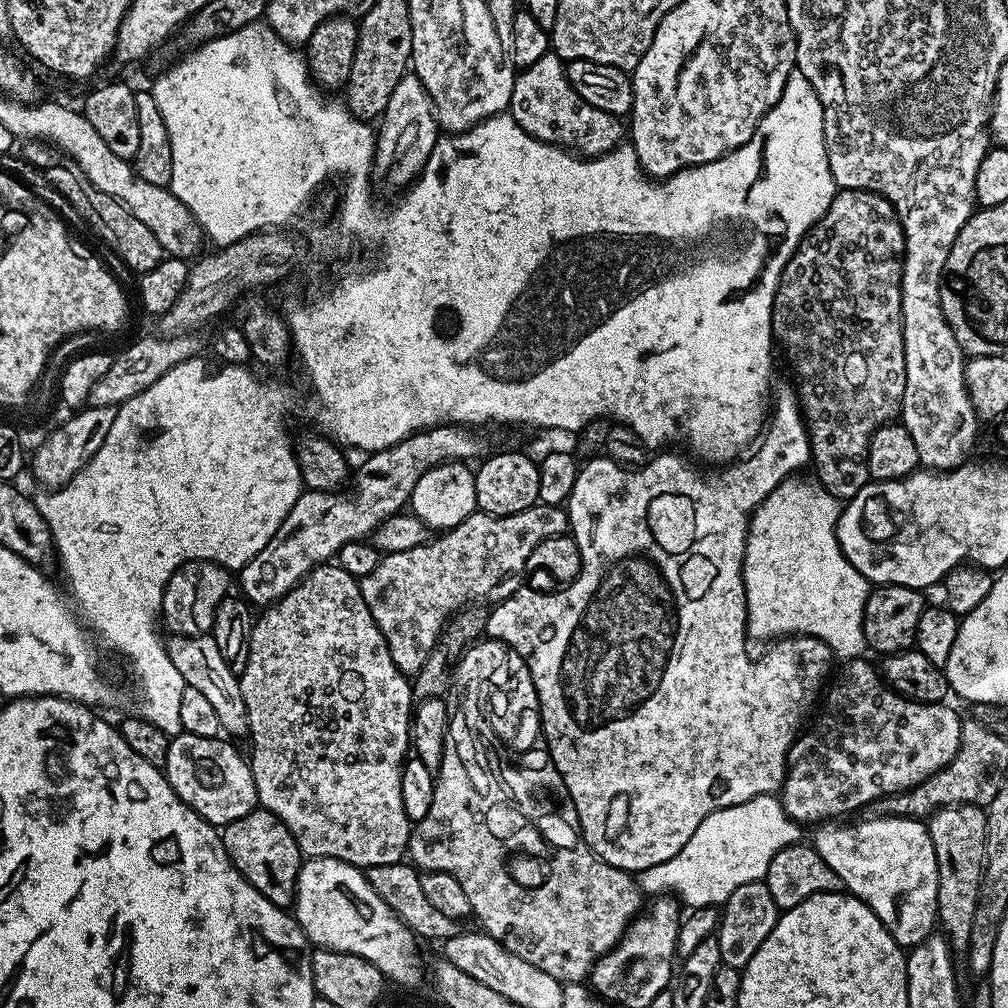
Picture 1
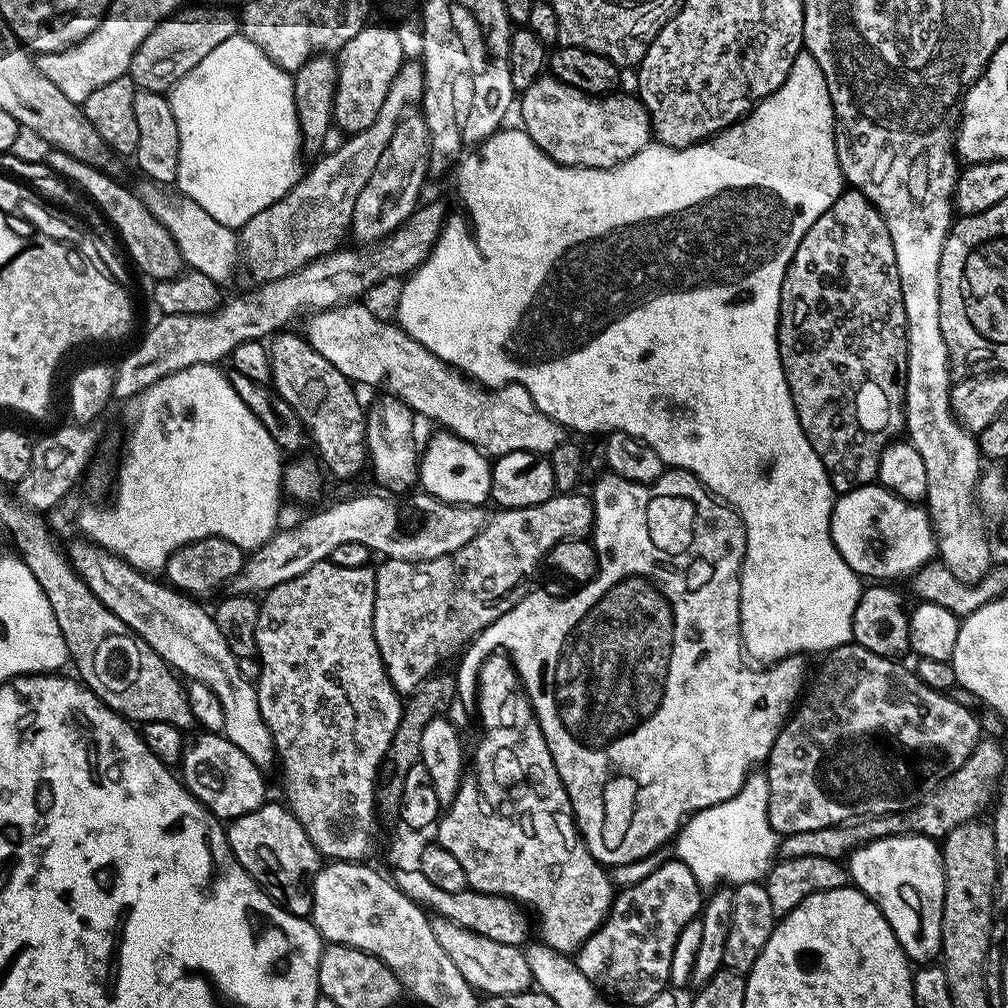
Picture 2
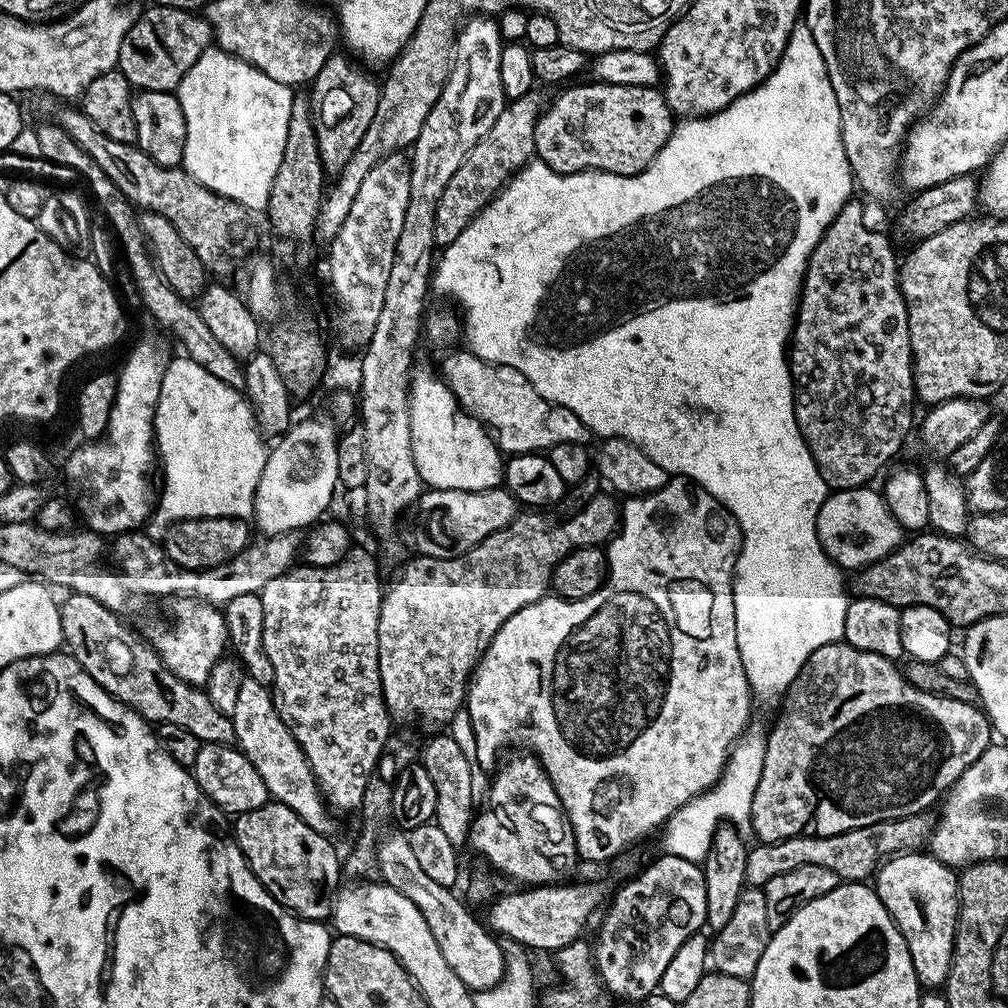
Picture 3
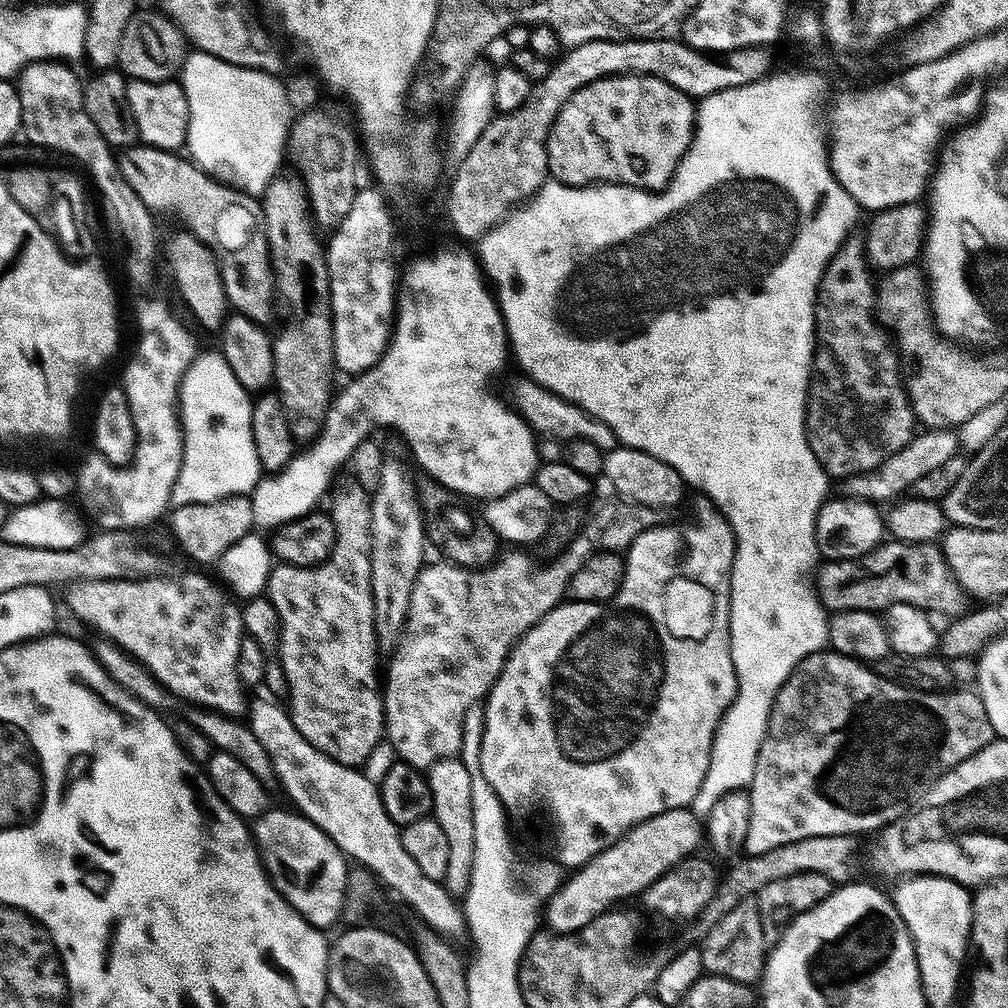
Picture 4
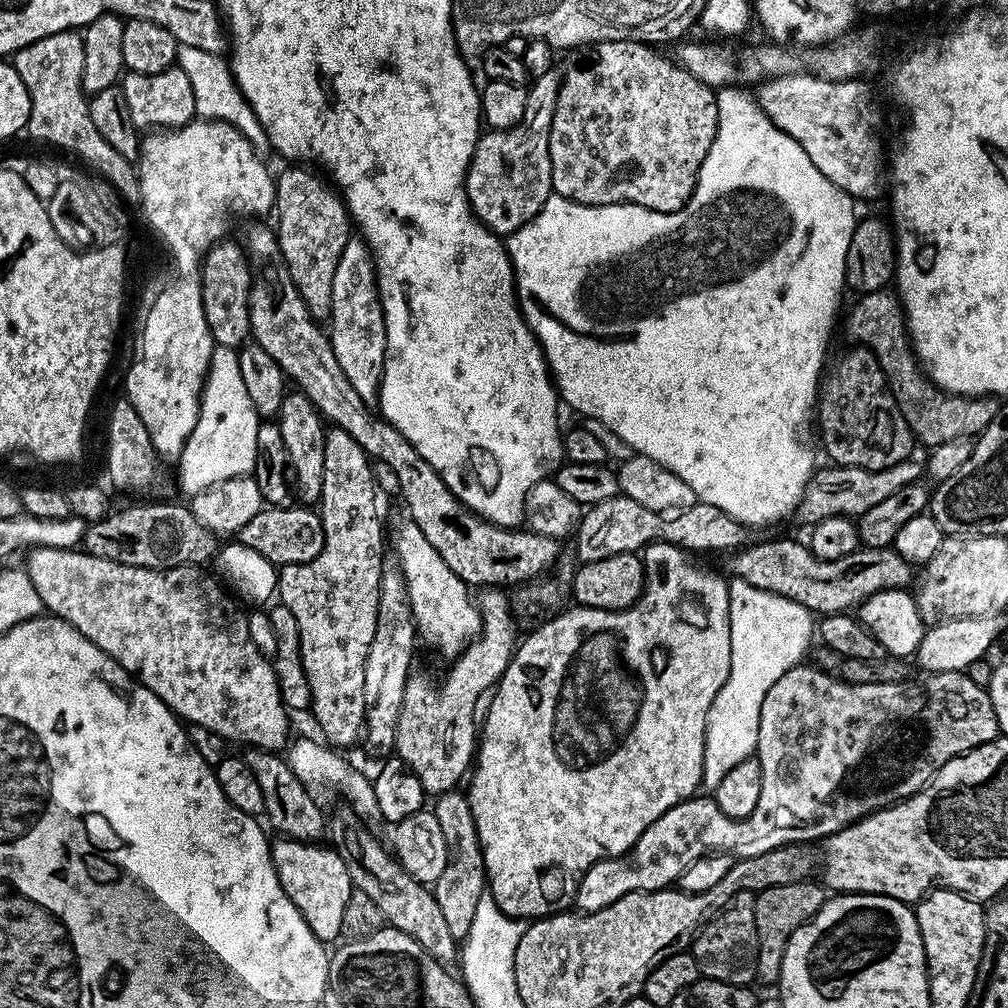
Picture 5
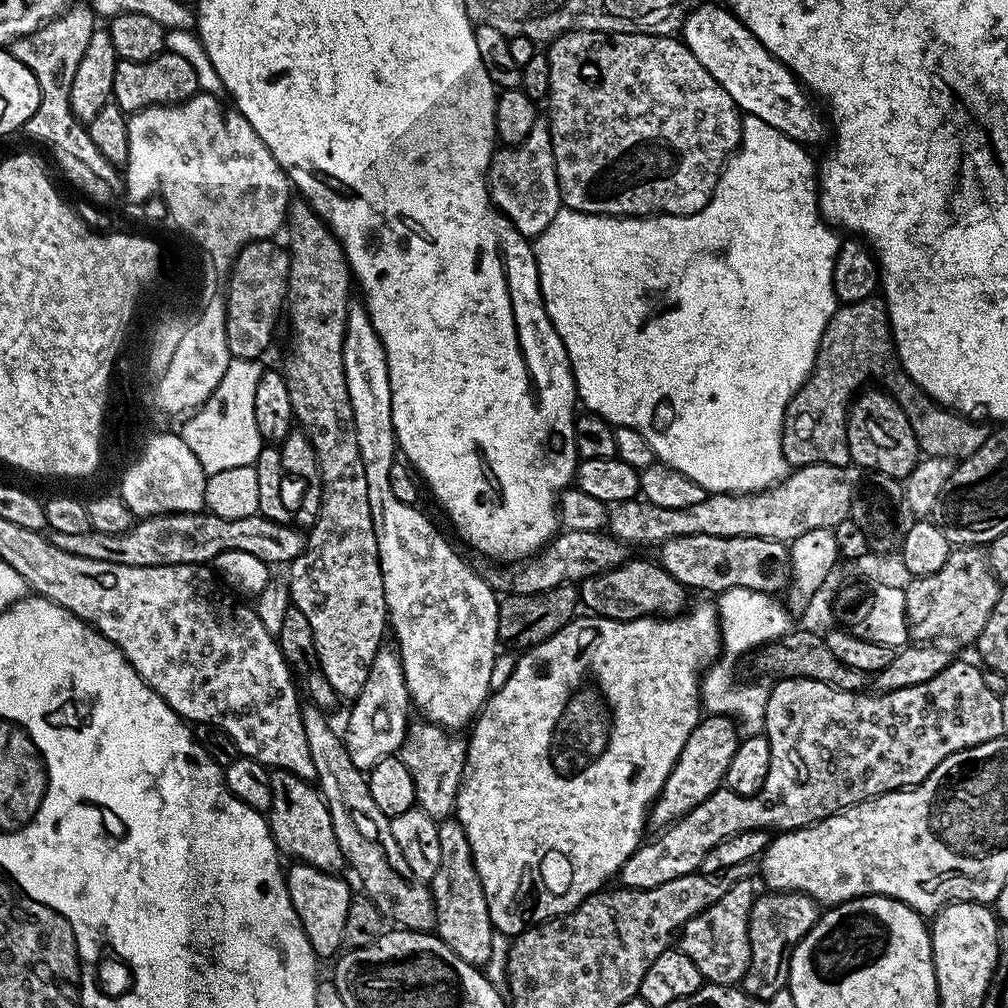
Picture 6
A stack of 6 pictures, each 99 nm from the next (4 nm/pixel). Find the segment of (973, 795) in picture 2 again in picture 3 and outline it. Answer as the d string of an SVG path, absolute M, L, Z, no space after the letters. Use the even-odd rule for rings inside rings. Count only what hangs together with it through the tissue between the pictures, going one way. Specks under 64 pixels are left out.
M926 811L903 816L900 820L883 820L870 826L858 826L842 834L795 836L777 844L756 842L748 849L744 883L753 888L763 888L766 882L770 882L770 878L786 874L789 870L798 870L798 866L826 866L826 870L834 870L834 874L838 874L841 881L864 882L885 860L891 860L902 852L923 849L927 840L932 837L933 827L933 813Z

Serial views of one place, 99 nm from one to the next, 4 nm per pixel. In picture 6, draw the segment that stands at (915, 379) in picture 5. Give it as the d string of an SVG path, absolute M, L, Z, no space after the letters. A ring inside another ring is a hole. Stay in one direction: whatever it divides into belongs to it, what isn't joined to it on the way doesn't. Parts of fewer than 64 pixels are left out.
M880 298L854 302L837 307L822 334L812 373L792 396L782 426L782 454L793 469L811 464L845 466L850 461L846 430L848 410L854 397L873 376L906 414L925 457L946 458L955 462L966 459L982 442L990 428L987 423L969 419L931 400L908 377L896 354L892 327L888 324L888 309Z

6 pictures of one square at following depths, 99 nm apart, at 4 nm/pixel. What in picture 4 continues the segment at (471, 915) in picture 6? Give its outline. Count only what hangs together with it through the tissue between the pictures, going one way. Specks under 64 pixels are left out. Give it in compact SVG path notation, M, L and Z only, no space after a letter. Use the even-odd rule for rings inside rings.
M458 758L439 760L426 770L432 795L431 819L442 826L446 846L450 846L446 861L446 874L442 881L450 895L463 898L470 886L470 870L474 867L474 810L470 794L470 770Z

